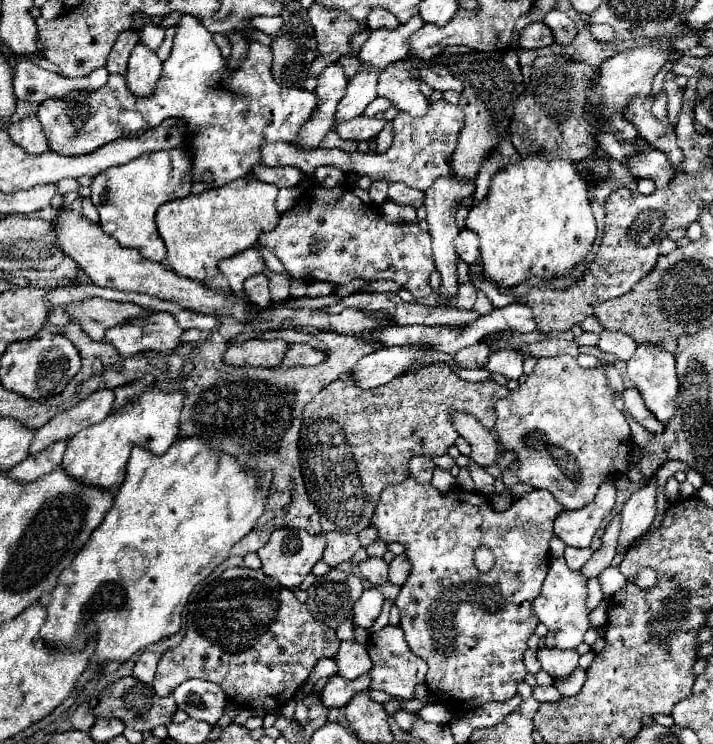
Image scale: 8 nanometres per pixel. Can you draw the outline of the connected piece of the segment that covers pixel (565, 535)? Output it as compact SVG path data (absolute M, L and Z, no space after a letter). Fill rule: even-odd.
M608 478L600 484L596 498L586 504L586 508L578 508L574 512L562 510L554 520L554 534L566 544L574 548L588 548L602 520L612 512L616 502L614 478Z

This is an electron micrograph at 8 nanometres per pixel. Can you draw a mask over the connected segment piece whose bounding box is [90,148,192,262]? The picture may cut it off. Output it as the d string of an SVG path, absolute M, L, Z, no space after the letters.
M182 148L152 152L140 156L138 160L132 160L130 164L106 168L106 172L100 172L90 184L92 190L90 200L94 202L100 214L100 228L112 238L116 238L122 246L136 248L144 258L162 262L166 258L166 248L156 230L154 214L156 208L166 200L190 194L192 188L190 168L192 162Z

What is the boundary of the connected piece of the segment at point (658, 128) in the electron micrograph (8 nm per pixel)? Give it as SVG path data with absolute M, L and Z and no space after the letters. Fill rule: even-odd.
M664 90L660 94L638 96L638 100L630 100L630 108L626 108L622 116L626 116L626 120L638 128L638 136L642 136L642 140L664 152L670 160L670 166L678 170L684 156L676 144L674 126L666 118L666 104L668 100Z

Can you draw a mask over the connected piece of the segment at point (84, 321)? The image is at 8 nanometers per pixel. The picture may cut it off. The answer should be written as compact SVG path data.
M86 298L64 306L68 318L76 320L92 340L102 340L104 330L126 322L130 318L148 316L152 310L144 310L132 302L110 302L104 298Z

